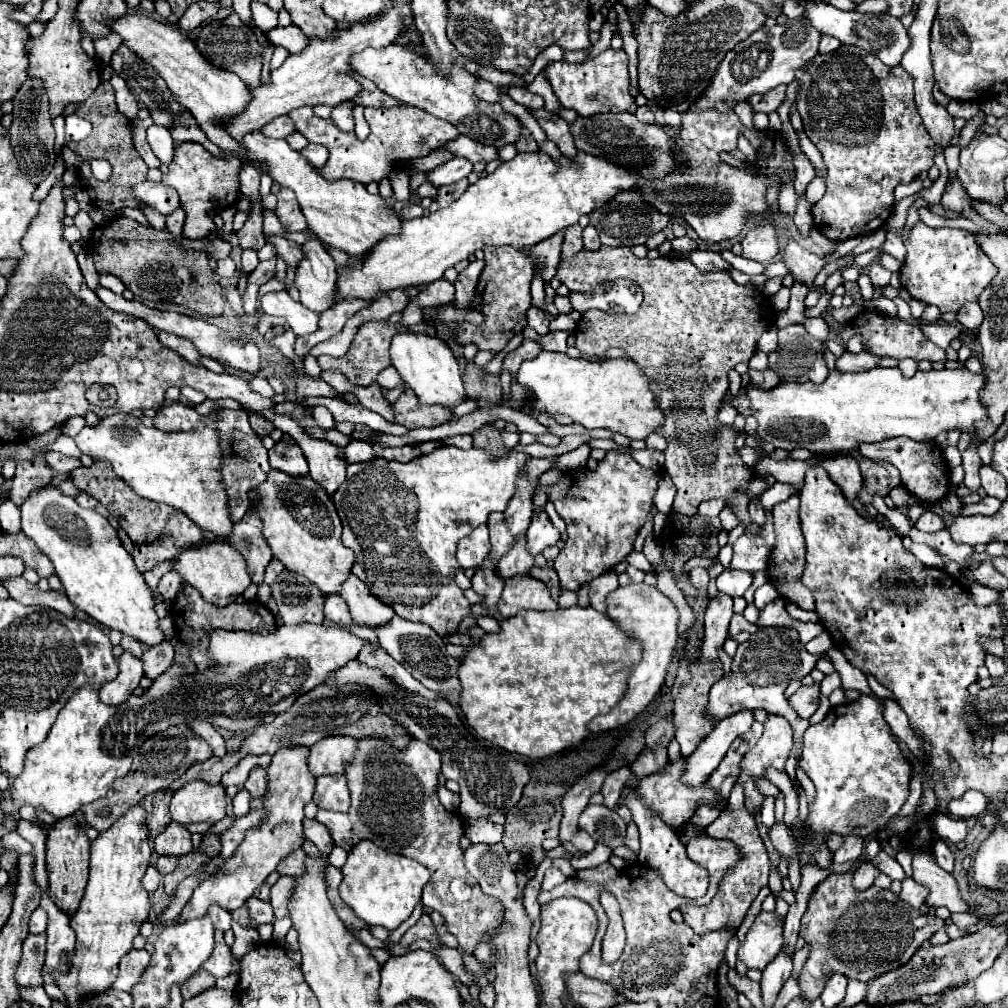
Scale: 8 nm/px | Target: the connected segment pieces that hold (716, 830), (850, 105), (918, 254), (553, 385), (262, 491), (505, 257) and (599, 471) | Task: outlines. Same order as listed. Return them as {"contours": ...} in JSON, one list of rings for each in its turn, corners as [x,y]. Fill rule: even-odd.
{"contours":[[[[735,783],[731,795],[729,795],[729,805],[727,809],[705,829],[707,833],[719,837],[719,839],[729,839],[729,841],[735,841],[741,851],[743,851],[743,859],[739,861],[739,865],[733,869],[733,873],[725,875],[721,885],[719,885],[719,891],[717,895],[713,897],[713,901],[709,905],[703,905],[703,907],[695,907],[695,905],[683,905],[681,907],[681,915],[683,915],[683,921],[695,931],[695,933],[709,933],[709,931],[717,931],[717,929],[723,929],[727,925],[733,925],[733,927],[739,927],[741,921],[745,919],[753,899],[757,897],[759,889],[767,885],[767,879],[769,879],[769,857],[767,857],[767,851],[765,851],[765,845],[757,833],[757,827],[755,827],[755,821],[753,817],[749,815],[747,807],[745,807],[745,795],[743,795],[743,785],[741,783]]],[[[841,45],[841,49],[837,49],[837,51],[829,53],[829,55],[817,55],[817,57],[813,57],[813,61],[809,61],[801,69],[797,69],[795,79],[799,83],[799,89],[797,89],[797,111],[799,111],[801,119],[803,119],[803,129],[805,129],[807,137],[821,151],[823,161],[825,161],[825,167],[829,171],[827,173],[827,193],[811,209],[815,227],[827,239],[831,239],[831,241],[845,241],[845,239],[851,239],[851,237],[861,237],[861,235],[869,235],[869,233],[875,233],[875,231],[883,229],[883,225],[887,223],[887,219],[893,215],[893,189],[899,183],[913,181],[921,171],[929,171],[931,165],[933,165],[933,157],[935,157],[935,143],[925,133],[925,127],[921,125],[921,117],[919,117],[917,107],[915,107],[915,101],[913,101],[913,77],[909,77],[909,73],[903,67],[893,69],[893,67],[881,65],[881,61],[877,57],[873,57],[871,53],[865,53],[865,51],[861,51],[861,49],[853,47],[853,45]]],[[[917,221],[909,229],[905,247],[907,257],[899,271],[901,285],[905,285],[913,299],[927,305],[937,305],[941,313],[959,311],[967,301],[977,301],[981,291],[997,275],[997,267],[989,261],[989,257],[985,257],[985,253],[981,253],[973,233],[965,229],[927,227],[925,223]]],[[[541,351],[535,359],[523,361],[517,381],[529,387],[535,399],[527,405],[549,415],[569,415],[585,429],[609,429],[629,439],[647,439],[663,425],[663,411],[649,389],[649,377],[631,357],[617,357],[603,363],[571,359],[565,353]]],[[[273,469],[267,481],[257,487],[257,493],[263,501],[253,505],[263,521],[263,535],[271,545],[273,555],[279,557],[287,569],[303,573],[325,595],[341,593],[341,585],[351,573],[355,555],[341,543],[341,519],[331,497],[321,491],[321,485],[309,475],[289,477],[287,473]]],[[[485,247],[485,267],[479,275],[475,289],[475,299],[469,303],[469,309],[483,313],[483,325],[457,323],[455,325],[455,343],[467,345],[475,343],[481,351],[503,351],[513,335],[521,333],[527,327],[527,309],[531,307],[529,285],[533,279],[533,261],[513,247]]],[[[611,449],[597,463],[597,469],[565,471],[559,483],[549,487],[549,501],[553,501],[559,517],[567,525],[565,547],[553,565],[563,591],[579,591],[581,585],[613,571],[617,563],[625,561],[633,551],[637,531],[653,507],[657,483],[657,471],[641,467],[629,451]]]]}

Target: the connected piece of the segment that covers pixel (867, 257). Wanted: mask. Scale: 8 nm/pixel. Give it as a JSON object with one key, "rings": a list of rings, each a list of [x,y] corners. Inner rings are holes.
{"rings":[[[873,249],[873,251],[867,251],[865,253],[861,253],[861,255],[857,255],[854,263],[859,265],[859,268],[866,268],[871,265],[879,255],[881,255],[881,251],[879,251],[879,249]]]}

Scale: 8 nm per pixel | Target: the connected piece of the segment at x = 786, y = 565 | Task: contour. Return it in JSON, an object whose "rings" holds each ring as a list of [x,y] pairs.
{"rings":[[[793,495],[787,501],[777,503],[773,507],[773,519],[775,519],[775,547],[771,551],[769,567],[767,567],[769,581],[777,587],[781,597],[787,597],[787,601],[797,603],[801,609],[815,609],[811,591],[801,583],[801,573],[806,563],[806,546],[799,525],[799,497]]]}

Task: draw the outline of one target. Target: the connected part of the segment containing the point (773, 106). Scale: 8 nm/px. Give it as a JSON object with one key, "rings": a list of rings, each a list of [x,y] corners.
{"rings":[[[779,85],[763,95],[753,95],[749,97],[749,105],[753,107],[753,111],[763,111],[763,113],[771,113],[771,111],[777,111],[777,107],[783,103],[785,99],[785,85]]]}

